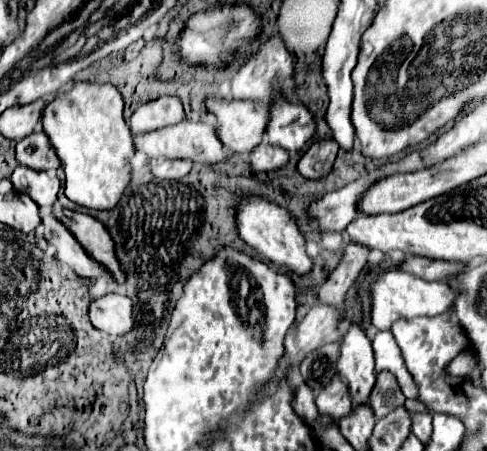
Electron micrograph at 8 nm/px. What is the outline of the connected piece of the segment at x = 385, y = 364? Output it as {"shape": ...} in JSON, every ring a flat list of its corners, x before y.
{"shape":[[379,331,375,335,373,351,375,351,375,369,377,371,383,371,383,369,391,371,397,377,405,397,407,399,417,399,419,397,419,387,415,387,415,381,405,367,405,361,399,353,399,347,397,347,391,331]]}

